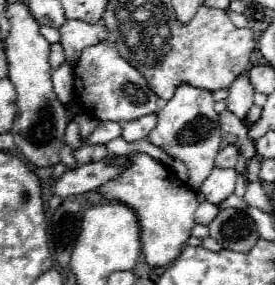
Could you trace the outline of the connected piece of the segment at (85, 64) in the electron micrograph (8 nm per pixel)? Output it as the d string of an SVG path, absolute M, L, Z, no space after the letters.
M101 41L93 47L83 49L73 75L79 103L101 121L135 121L143 115L159 111L159 97L151 91L143 75L117 53L113 41Z

